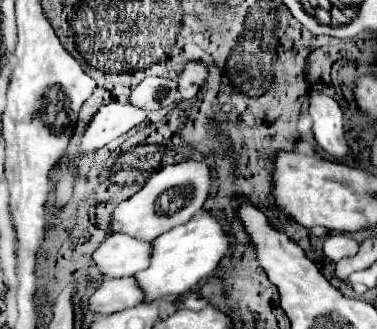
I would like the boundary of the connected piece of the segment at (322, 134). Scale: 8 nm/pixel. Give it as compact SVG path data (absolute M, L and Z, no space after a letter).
M312 94L308 112L314 120L316 142L336 158L344 156L348 152L348 144L344 138L342 110L338 102L326 94Z

